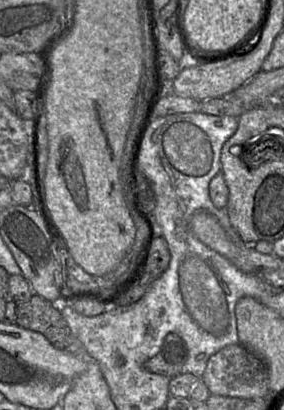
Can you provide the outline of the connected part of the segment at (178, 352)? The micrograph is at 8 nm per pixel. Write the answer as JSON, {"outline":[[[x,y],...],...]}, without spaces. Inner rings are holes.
{"outline":[[[169,333],[159,352],[148,359],[143,367],[148,372],[172,378],[181,374],[186,360],[187,350],[184,343],[176,334]]]}

